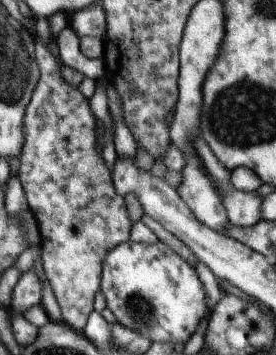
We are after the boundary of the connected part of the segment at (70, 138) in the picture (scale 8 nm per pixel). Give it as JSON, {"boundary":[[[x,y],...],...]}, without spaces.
{"boundary":[[[35,18],[35,26],[38,36],[35,36],[35,55],[36,62],[40,71],[40,76],[33,90],[31,99],[29,100],[29,105],[25,108],[24,113],[24,146],[22,147],[22,152],[19,157],[19,177],[22,183],[25,195],[28,199],[28,207],[31,211],[32,216],[36,219],[36,224],[40,233],[39,245],[43,250],[42,254],[42,268],[44,269],[44,274],[51,285],[51,289],[55,295],[55,301],[59,305],[61,310],[61,315],[63,317],[63,323],[71,326],[74,330],[79,333],[83,331],[85,324],[87,323],[89,315],[93,309],[93,299],[97,295],[97,291],[101,289],[102,284],[102,265],[105,256],[118,245],[122,243],[127,243],[130,241],[130,229],[132,228],[131,221],[129,220],[128,212],[125,206],[124,196],[119,195],[114,188],[114,181],[112,180],[112,175],[109,169],[105,165],[103,158],[101,156],[101,150],[98,149],[96,145],[96,119],[94,113],[90,108],[90,102],[87,101],[86,97],[81,94],[79,89],[65,83],[60,73],[60,66],[63,66],[59,55],[53,57],[49,51],[47,51],[46,43],[55,41],[52,37],[52,28],[49,27],[48,19],[45,18]]]}

